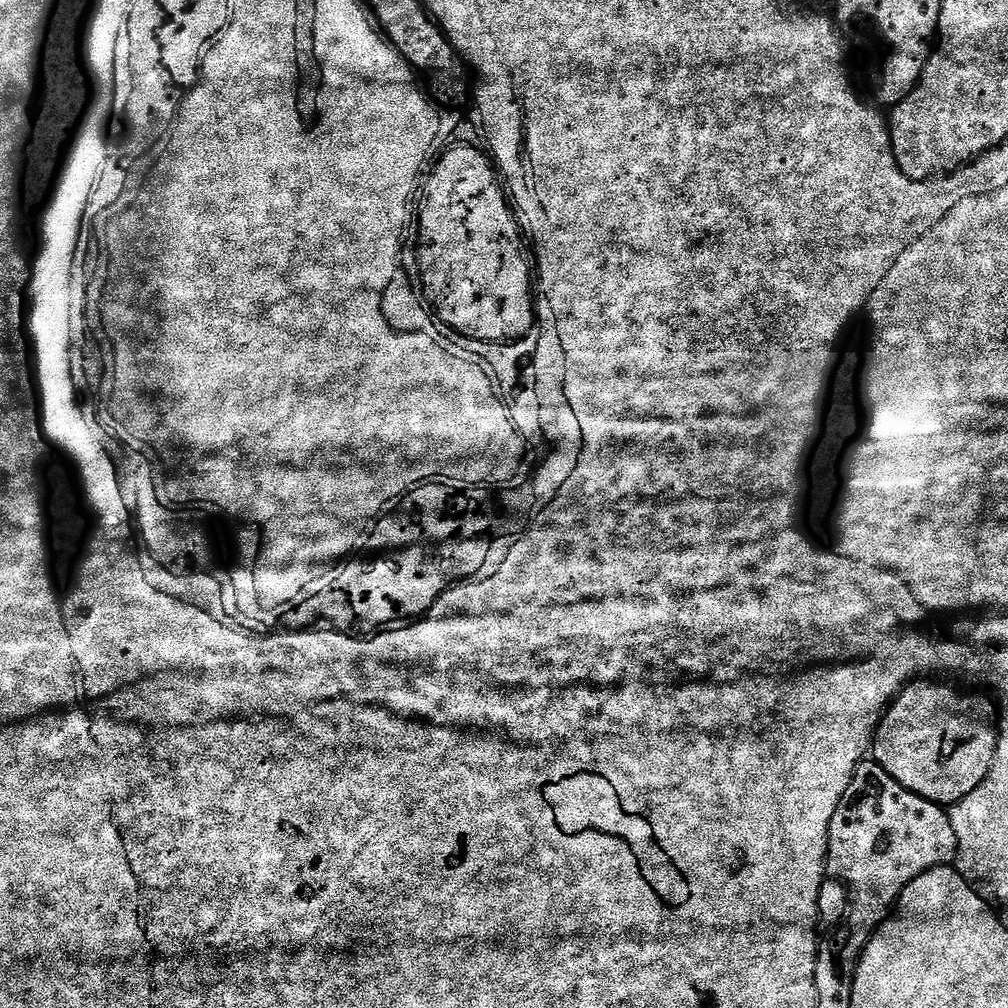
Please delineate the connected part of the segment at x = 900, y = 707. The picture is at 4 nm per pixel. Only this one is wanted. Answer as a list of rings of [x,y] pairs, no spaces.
[[[928,678],[907,684],[876,727],[870,756],[906,790],[935,804],[951,806],[974,794],[990,774],[998,724],[991,699],[983,700],[944,684]]]

